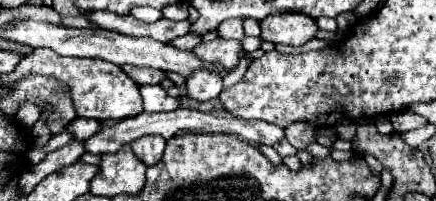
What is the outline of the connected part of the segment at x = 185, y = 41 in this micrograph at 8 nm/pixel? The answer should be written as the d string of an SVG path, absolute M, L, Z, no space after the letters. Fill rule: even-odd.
M188 33L184 36L175 38L171 42L171 45L181 50L192 51L192 49L197 44L201 43L202 40L203 40L203 36Z

